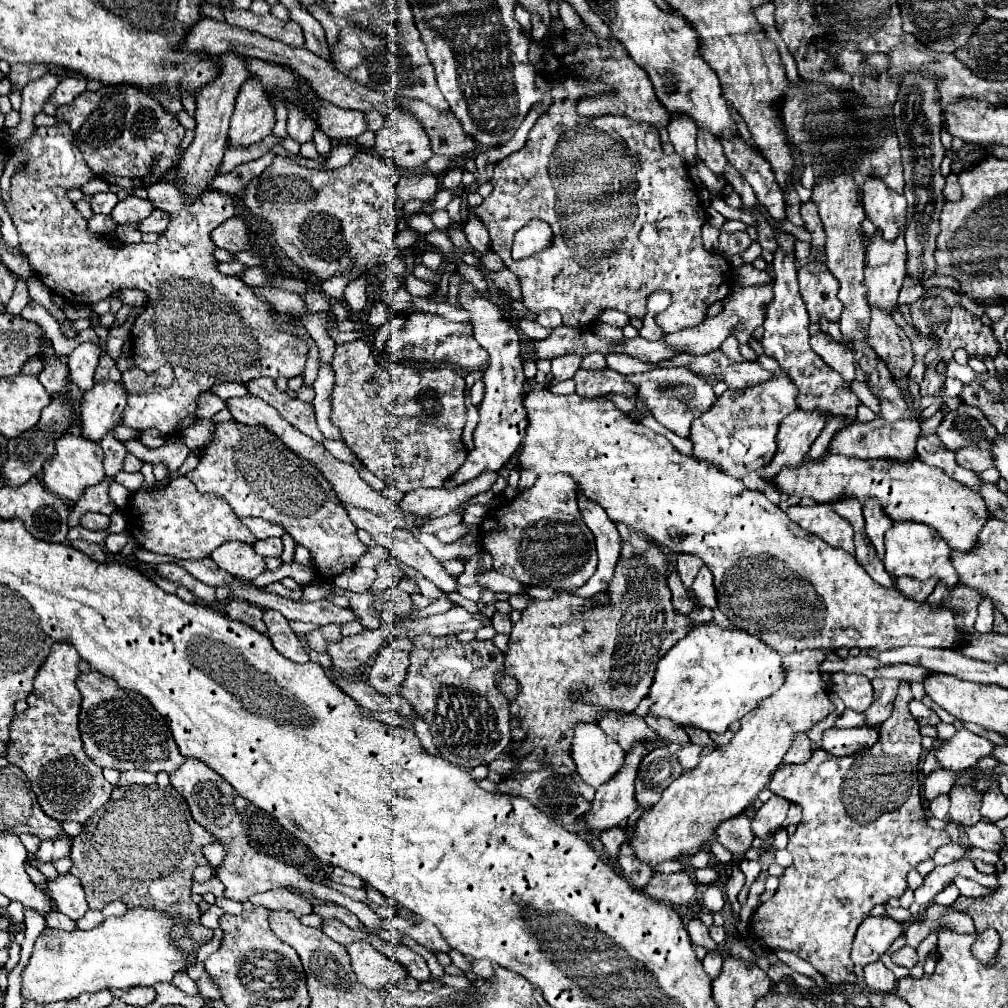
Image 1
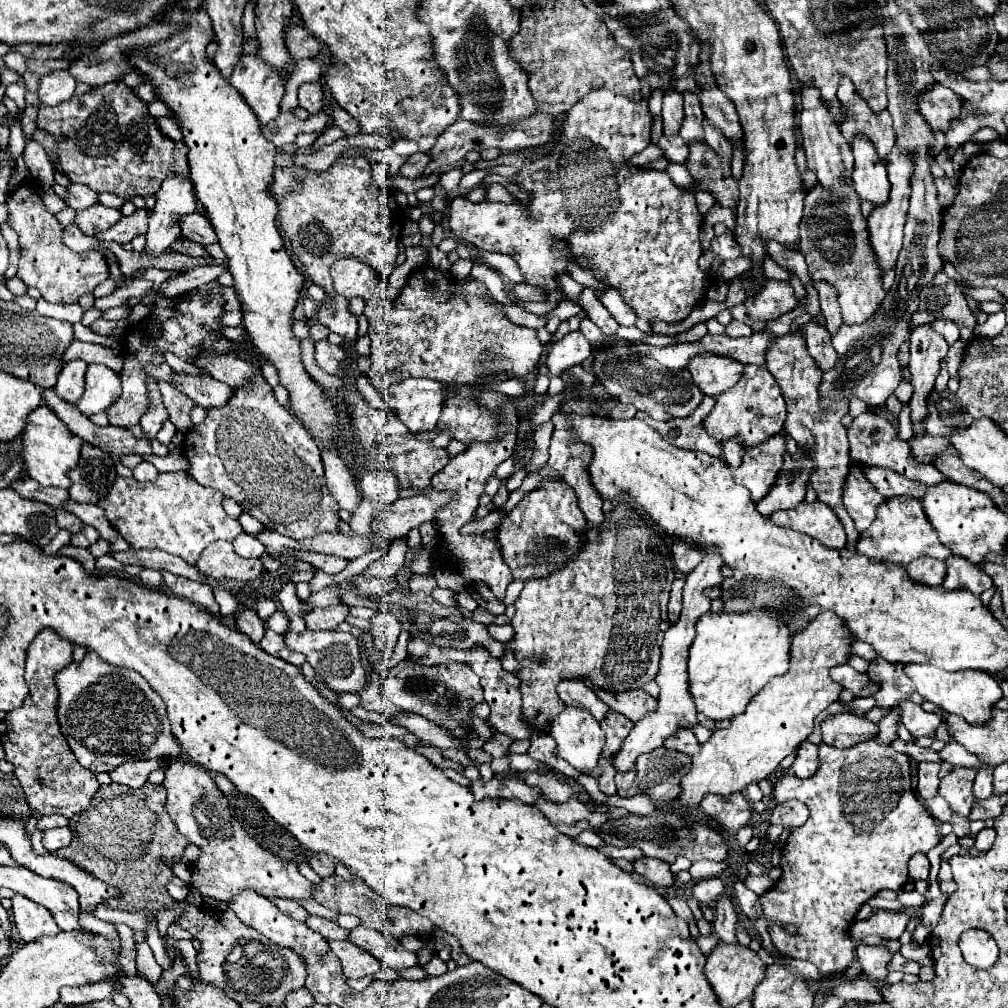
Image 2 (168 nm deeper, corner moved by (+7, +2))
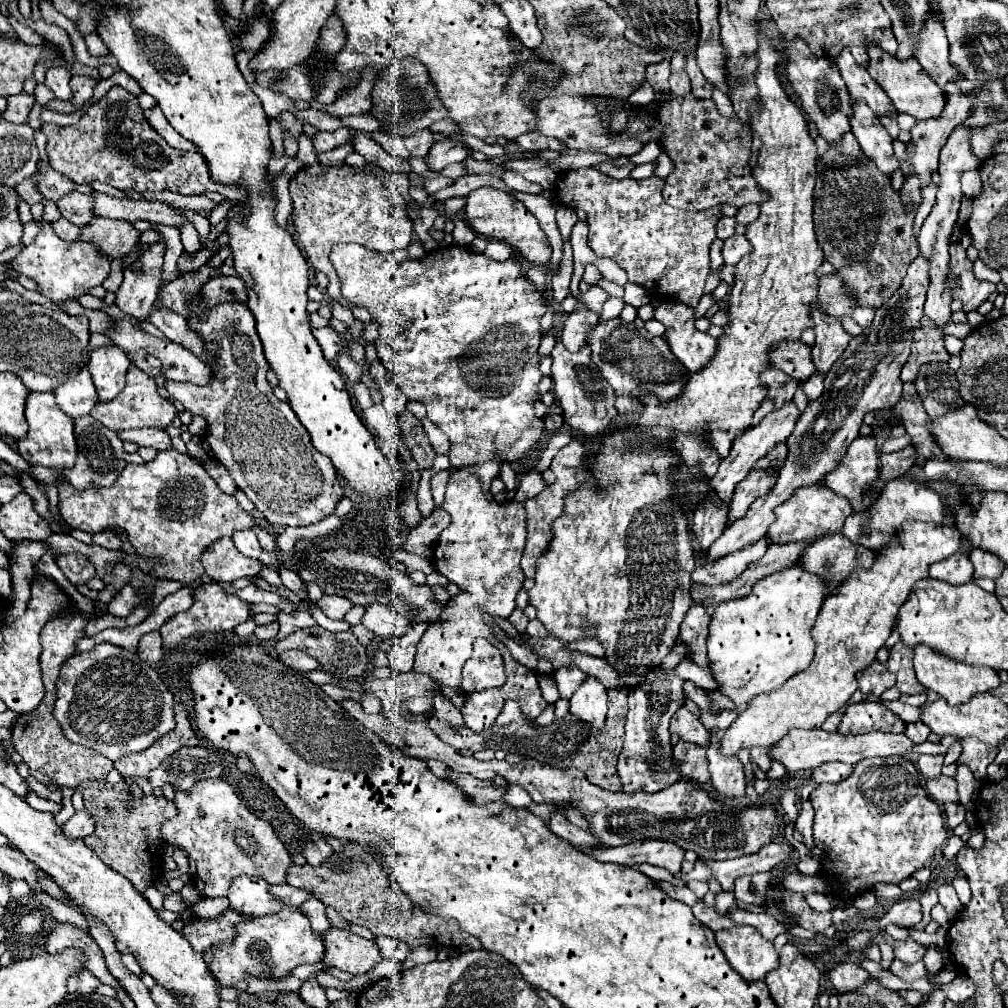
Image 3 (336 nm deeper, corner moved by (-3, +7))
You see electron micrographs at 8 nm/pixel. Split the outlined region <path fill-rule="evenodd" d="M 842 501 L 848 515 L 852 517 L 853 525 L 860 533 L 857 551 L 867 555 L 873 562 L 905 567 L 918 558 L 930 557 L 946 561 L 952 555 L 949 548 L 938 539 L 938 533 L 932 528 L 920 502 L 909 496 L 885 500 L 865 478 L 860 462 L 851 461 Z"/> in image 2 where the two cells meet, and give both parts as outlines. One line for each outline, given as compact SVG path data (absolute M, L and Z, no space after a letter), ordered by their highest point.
M851 461L848 479L845 479L842 492L842 501L859 533L868 530L876 520L878 506L884 503L884 497L877 493L872 483L865 478L860 462Z
M909 496L884 499L884 503L878 506L876 520L868 530L860 533L857 551L867 555L873 562L901 567L908 566L909 562L918 558L930 557L946 561L952 555L949 548L938 539L938 533L932 528L920 502Z

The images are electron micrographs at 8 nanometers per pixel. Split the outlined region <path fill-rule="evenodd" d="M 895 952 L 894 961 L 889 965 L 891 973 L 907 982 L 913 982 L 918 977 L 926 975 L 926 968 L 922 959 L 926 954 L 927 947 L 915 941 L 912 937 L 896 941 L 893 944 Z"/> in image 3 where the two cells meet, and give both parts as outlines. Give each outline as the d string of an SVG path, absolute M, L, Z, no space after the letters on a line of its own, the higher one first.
M912 937L903 939L900 942L896 941L895 944L893 944L893 949L895 952L895 959L903 961L907 965L922 961L927 951L927 947L915 941Z
M894 958L894 961L889 965L889 969L891 973L907 982L913 982L916 979L919 979L918 977L924 977L924 975L926 975L926 968L922 961L907 965L903 961Z

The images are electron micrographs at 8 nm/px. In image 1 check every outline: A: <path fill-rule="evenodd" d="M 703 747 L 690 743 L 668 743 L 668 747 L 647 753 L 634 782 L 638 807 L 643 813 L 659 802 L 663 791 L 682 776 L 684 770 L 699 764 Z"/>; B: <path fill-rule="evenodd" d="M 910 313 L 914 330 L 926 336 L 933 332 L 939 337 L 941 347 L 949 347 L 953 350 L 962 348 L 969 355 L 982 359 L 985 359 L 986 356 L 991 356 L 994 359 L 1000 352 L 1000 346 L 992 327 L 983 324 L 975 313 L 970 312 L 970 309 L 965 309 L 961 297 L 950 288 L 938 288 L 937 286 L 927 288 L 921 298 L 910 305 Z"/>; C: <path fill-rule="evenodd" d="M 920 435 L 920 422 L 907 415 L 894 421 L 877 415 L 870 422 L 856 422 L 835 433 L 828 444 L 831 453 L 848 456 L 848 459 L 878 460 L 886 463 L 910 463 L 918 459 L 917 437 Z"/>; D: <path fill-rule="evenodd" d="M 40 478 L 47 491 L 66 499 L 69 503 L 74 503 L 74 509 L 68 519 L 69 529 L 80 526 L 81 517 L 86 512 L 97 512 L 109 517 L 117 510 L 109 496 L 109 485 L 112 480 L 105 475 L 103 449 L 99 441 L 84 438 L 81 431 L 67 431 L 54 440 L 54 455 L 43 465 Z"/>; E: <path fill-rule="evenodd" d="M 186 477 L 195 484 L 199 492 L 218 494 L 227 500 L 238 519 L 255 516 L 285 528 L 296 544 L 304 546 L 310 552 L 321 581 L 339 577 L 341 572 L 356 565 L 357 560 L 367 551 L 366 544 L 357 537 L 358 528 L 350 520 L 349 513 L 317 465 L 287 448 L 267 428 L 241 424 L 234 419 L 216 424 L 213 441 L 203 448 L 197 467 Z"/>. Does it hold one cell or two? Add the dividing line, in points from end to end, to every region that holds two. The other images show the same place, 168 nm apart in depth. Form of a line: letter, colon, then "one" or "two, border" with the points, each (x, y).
A: two, border (668, 747), (676, 755), (679, 764), (684, 769)
B: one
C: one
D: two, border (105, 477), (89, 485), (74, 503)
E: one

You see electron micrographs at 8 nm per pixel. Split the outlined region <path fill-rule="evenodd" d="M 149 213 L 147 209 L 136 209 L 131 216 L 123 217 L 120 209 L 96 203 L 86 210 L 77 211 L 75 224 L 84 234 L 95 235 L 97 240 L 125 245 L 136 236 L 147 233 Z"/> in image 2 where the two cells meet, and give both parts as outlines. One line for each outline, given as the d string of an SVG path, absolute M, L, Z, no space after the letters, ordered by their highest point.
M101 203L89 206L86 210L77 211L75 224L86 235L105 232L120 222L122 212L118 208L109 208Z
M136 209L131 216L121 217L120 222L95 237L101 241L114 241L120 245L131 242L138 235L145 235L149 227L149 211Z

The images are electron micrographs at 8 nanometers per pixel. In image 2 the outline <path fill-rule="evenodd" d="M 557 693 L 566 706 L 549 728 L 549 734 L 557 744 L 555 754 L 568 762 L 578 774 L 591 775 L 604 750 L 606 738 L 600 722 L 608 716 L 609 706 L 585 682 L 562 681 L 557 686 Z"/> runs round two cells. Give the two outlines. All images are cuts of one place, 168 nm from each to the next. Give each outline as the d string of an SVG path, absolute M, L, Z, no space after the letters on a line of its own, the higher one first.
M562 681L557 686L557 693L561 701L566 706L572 706L584 710L589 709L589 713L600 723L608 716L609 706L604 703L596 694L592 687L580 681Z
M565 706L561 714L551 722L549 734L556 740L555 754L564 759L578 774L591 775L592 770L598 765L600 754L604 750L605 734L600 723L592 717L589 709L581 710L572 706Z

